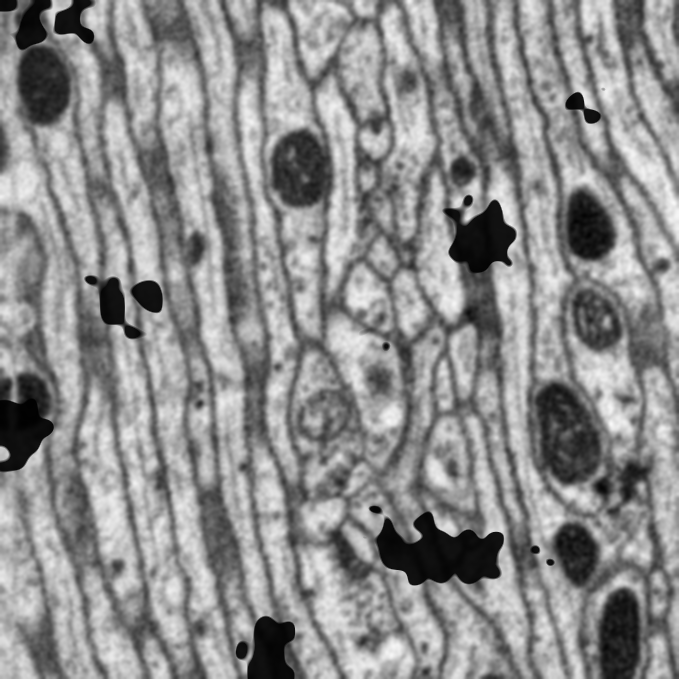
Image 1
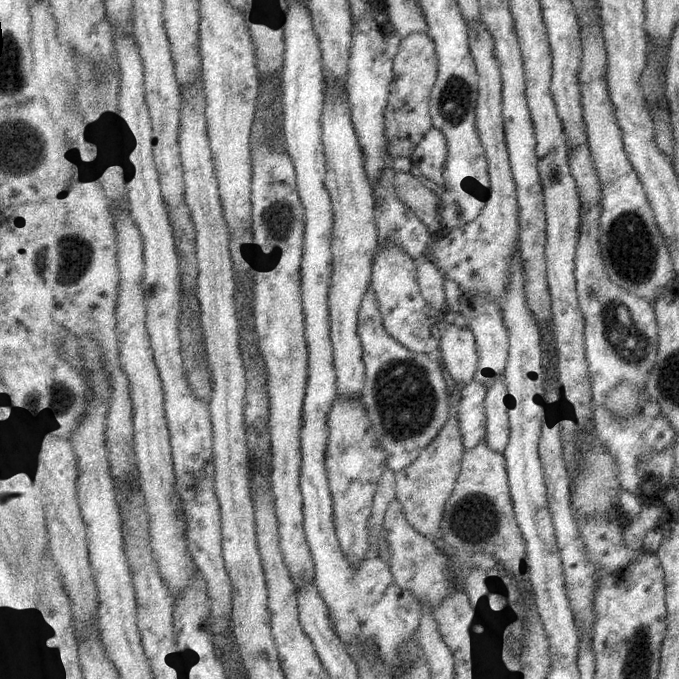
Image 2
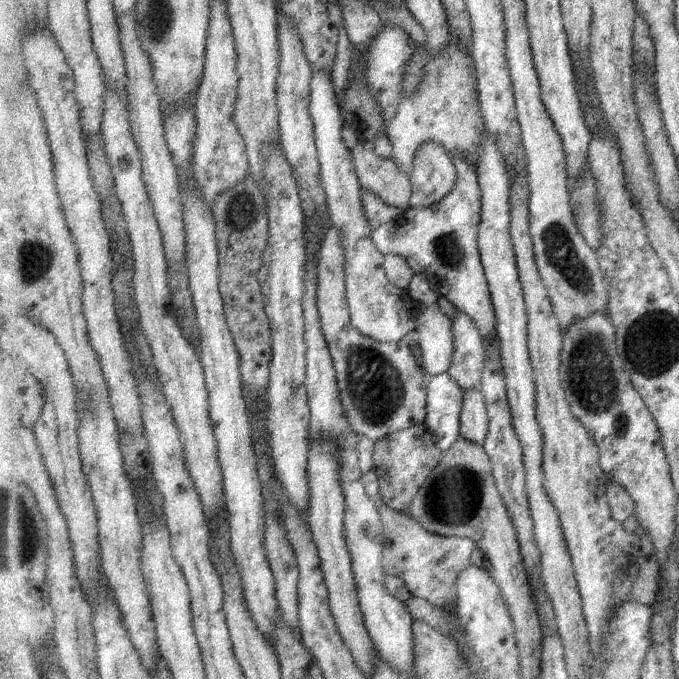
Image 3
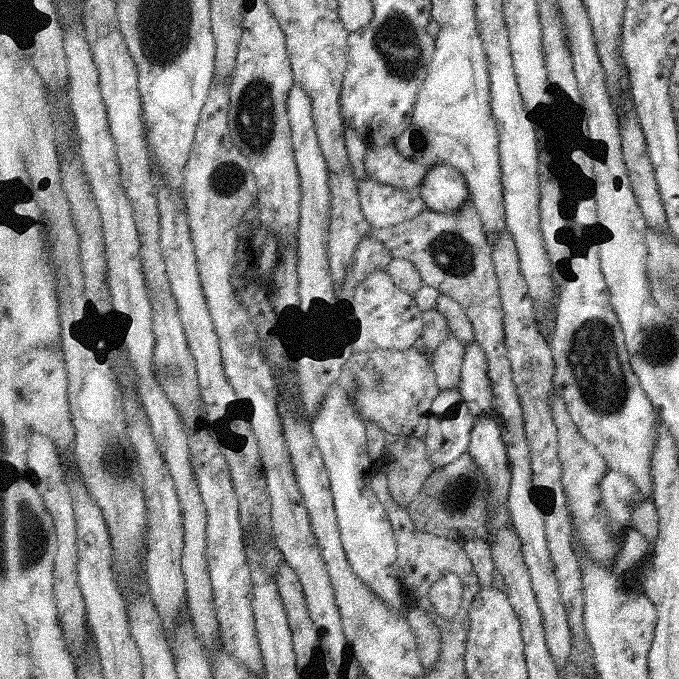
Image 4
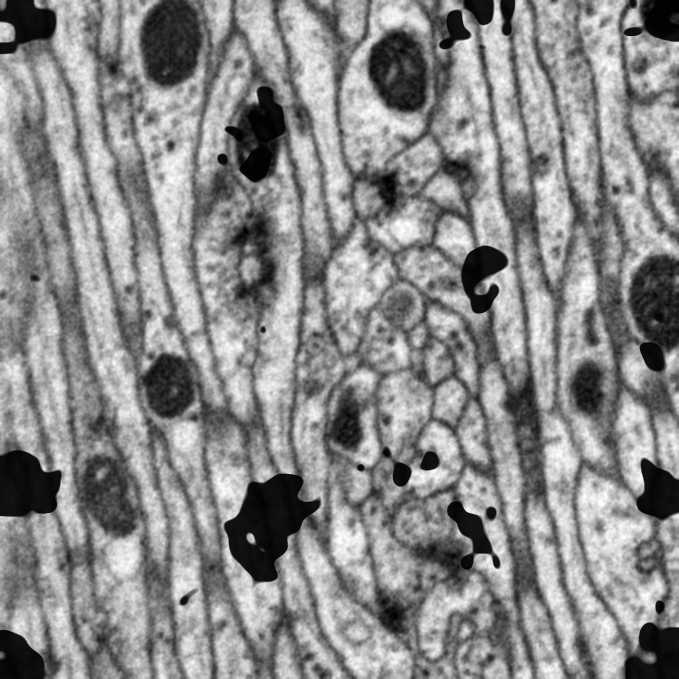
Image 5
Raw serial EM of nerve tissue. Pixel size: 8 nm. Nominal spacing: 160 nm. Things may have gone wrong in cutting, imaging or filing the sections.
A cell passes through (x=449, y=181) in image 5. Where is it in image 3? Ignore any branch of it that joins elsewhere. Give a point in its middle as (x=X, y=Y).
(x=382, y=176)

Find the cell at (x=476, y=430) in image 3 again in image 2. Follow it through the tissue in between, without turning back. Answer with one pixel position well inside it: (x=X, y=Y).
(x=497, y=402)

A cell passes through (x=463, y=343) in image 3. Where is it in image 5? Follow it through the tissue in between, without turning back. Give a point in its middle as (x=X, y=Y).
(x=472, y=430)

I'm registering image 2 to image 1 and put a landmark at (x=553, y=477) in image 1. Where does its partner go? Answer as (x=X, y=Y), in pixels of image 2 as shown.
(x=579, y=505)

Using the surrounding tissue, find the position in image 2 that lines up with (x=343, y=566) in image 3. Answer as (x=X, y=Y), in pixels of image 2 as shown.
(x=364, y=581)

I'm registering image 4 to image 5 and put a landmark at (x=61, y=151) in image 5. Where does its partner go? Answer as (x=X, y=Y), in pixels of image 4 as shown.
(x=66, y=137)

